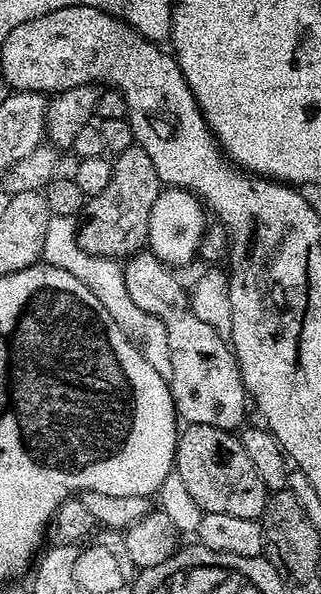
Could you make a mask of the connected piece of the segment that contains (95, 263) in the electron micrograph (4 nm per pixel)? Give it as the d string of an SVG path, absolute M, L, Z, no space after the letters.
M52 215L48 222L47 236L44 240L42 259L48 266L62 268L71 273L80 283L91 292L93 296L110 313L112 320L130 339L137 342L139 348L151 368L158 372L164 380L171 378L171 346L170 336L166 326L153 314L142 312L135 300L127 290L124 267L116 260L107 257L97 257L87 253L78 243L77 228L79 222L75 216L59 217Z

